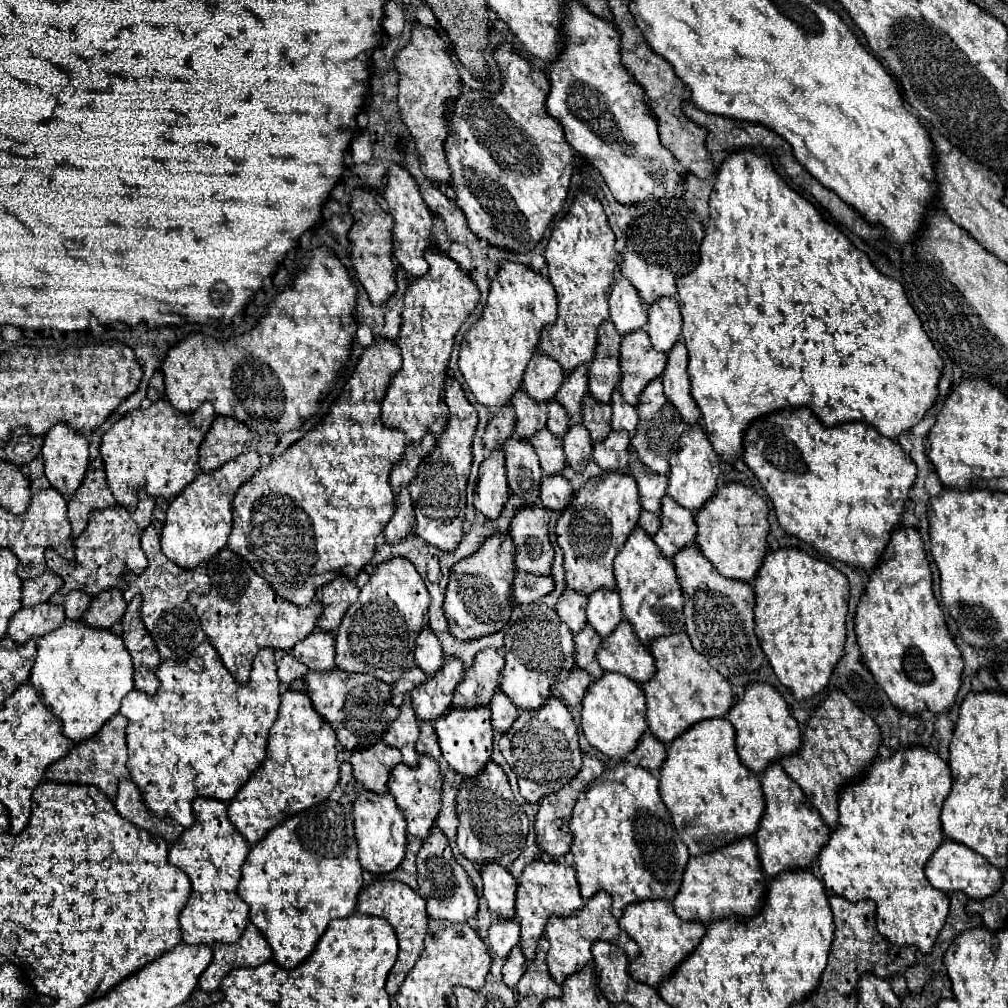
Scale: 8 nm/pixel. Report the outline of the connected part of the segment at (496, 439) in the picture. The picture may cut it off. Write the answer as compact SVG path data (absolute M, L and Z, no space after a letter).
M505 405L505 409L501 409L485 427L485 435L483 435L485 447L489 451L501 447L505 439L513 435L513 427L515 427L515 411L511 405Z

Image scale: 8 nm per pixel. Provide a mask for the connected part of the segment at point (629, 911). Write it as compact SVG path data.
M647 899L627 905L619 925L641 949L639 957L629 963L629 975L651 987L657 987L665 977L669 977L677 967L677 961L681 963L699 945L705 933L705 925L701 921L685 921L677 917L671 903L665 899Z

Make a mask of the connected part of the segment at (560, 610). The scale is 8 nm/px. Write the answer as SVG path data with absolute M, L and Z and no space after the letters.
M565 589L561 593L561 599L555 607L559 619L573 631L577 633L579 629L583 629L587 625L587 617L585 617L585 607L587 607L587 597L581 593L573 593L573 589Z

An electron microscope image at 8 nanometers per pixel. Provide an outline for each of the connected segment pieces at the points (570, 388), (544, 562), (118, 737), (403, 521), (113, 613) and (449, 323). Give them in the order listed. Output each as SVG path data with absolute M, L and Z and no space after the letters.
M589 363L579 365L577 369L565 373L563 385L555 397L555 401L559 401L565 407L565 411L573 421L579 419L581 401L583 401L583 395L587 393L587 373L589 373Z
M529 505L517 509L509 535L513 537L515 545L515 567L519 571L535 573L535 575L549 575L551 561L553 561L553 547L549 543L547 531L549 515L545 507Z
M117 713L113 715L103 729L99 729L93 737L75 743L69 753L65 757L61 757L61 761L55 761L53 765L47 767L45 771L45 779L49 781L57 781L57 783L83 783L83 785L95 785L97 789L101 789L107 797L115 797L117 795L117 783L123 777L129 777L127 771L127 741L125 741L125 729L127 729L127 719Z
M401 485L397 497L395 497L395 515L389 519L389 523L383 529L383 537L389 543L397 543L409 533L413 533L415 525L415 515L413 515L413 505L411 497L407 491L407 485Z
M113 587L105 593L99 593L93 597L89 609L83 613L83 621L87 621L91 627L111 627L115 621L121 619L121 613L125 613L125 599L123 591Z
M429 247L425 251L425 259L429 263L429 271L423 277L413 277L407 281L403 323L397 339L403 365L391 377L385 399L381 401L381 421L387 427L403 429L409 443L421 441L427 431L439 435L447 423L449 409L443 401L443 387L449 353L453 349L457 329L479 301L475 281L451 257L445 257L439 249Z

